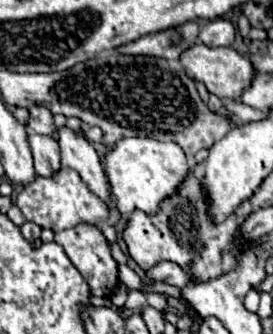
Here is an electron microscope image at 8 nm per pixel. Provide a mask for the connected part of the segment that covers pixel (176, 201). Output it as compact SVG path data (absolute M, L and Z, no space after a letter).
M194 172L180 186L178 194L166 198L156 216L146 216L136 210L124 230L124 240L128 244L128 254L138 262L142 270L154 268L160 260L170 260L190 270L196 276L196 282L216 278L234 268L236 258L242 246L234 246L238 224L250 214L250 202L240 204L240 208L228 216L222 224L214 224L208 216L208 202L202 192L200 178Z

